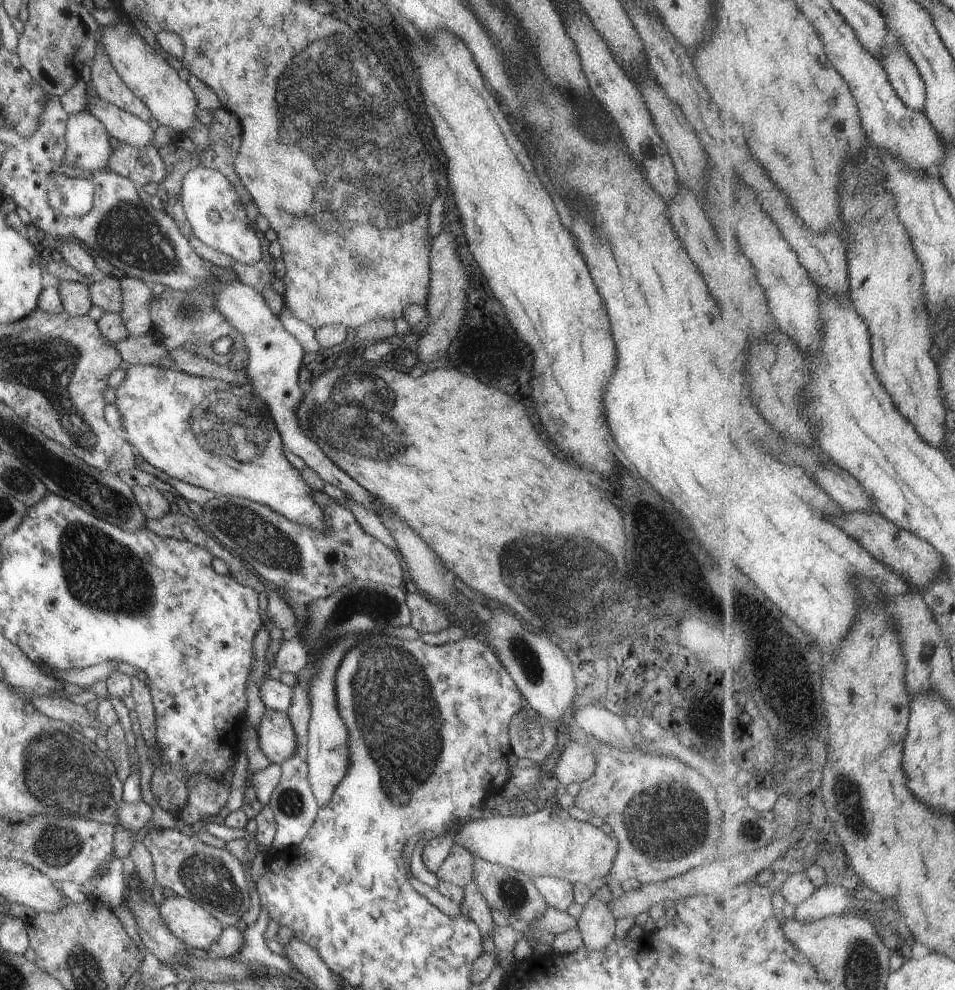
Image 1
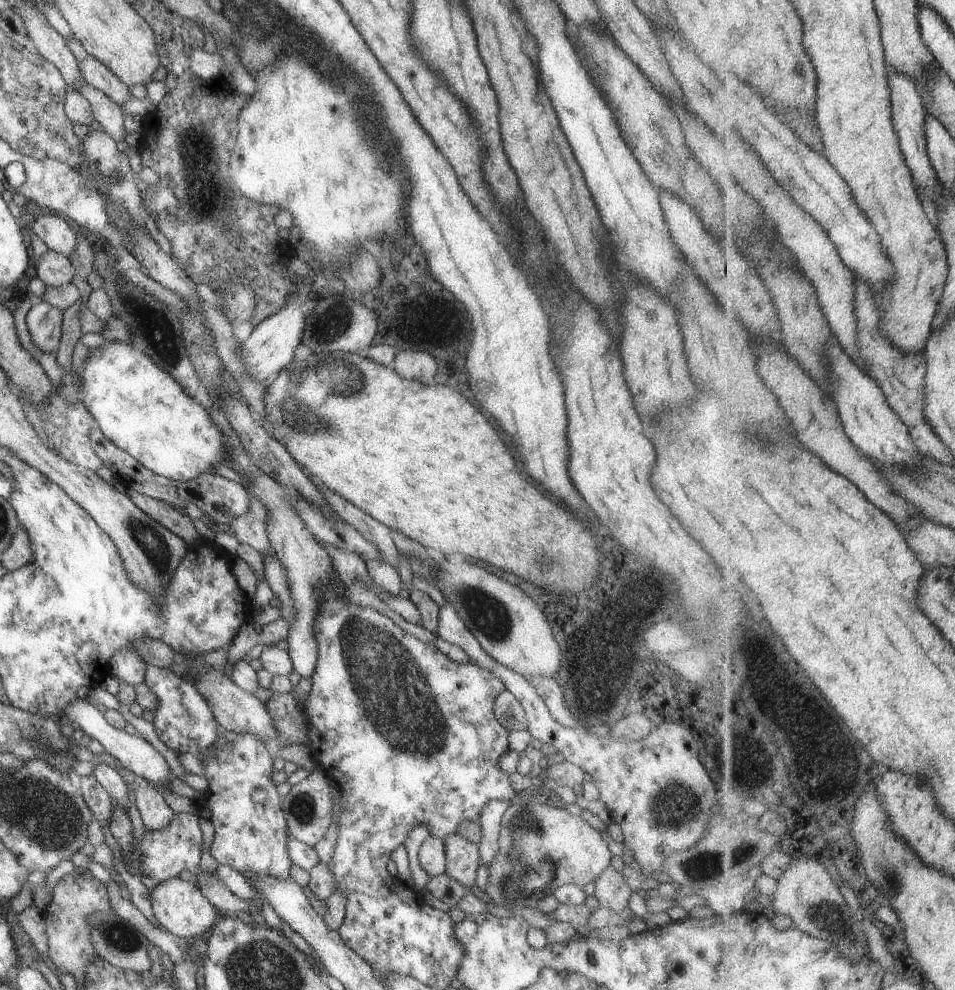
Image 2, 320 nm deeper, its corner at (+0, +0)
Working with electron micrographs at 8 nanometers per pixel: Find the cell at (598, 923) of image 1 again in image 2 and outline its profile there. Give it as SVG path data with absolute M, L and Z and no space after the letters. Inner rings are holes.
M611 865L605 867L593 882L593 896L599 906L619 910L628 903L632 891L623 881L621 873L615 871Z

